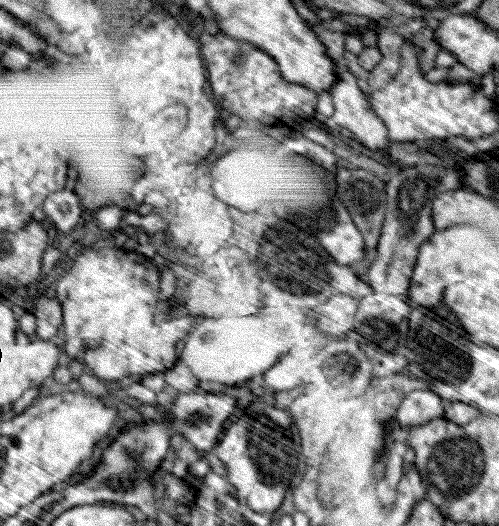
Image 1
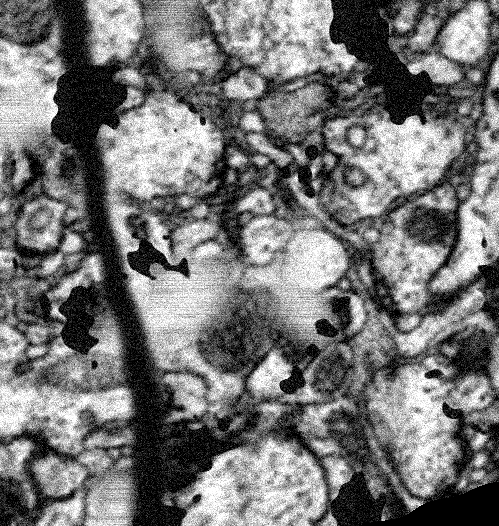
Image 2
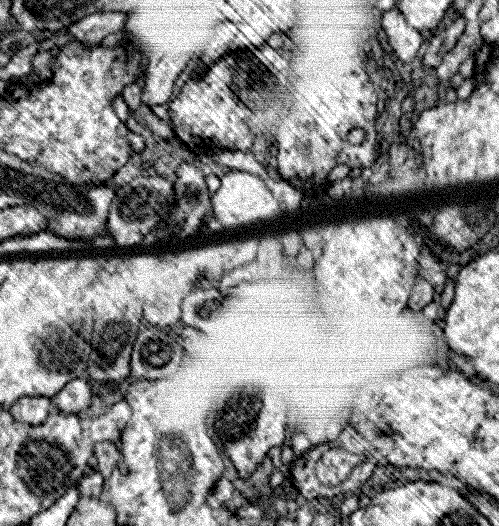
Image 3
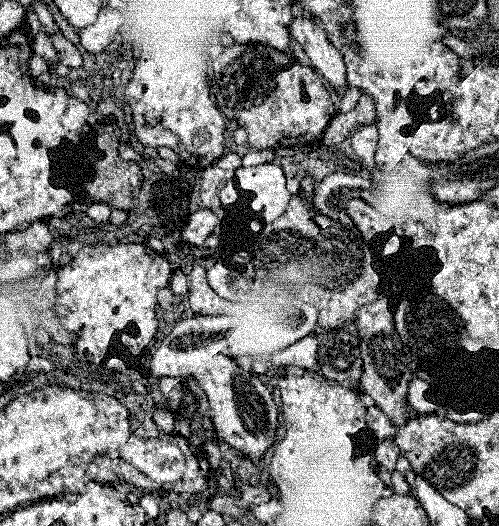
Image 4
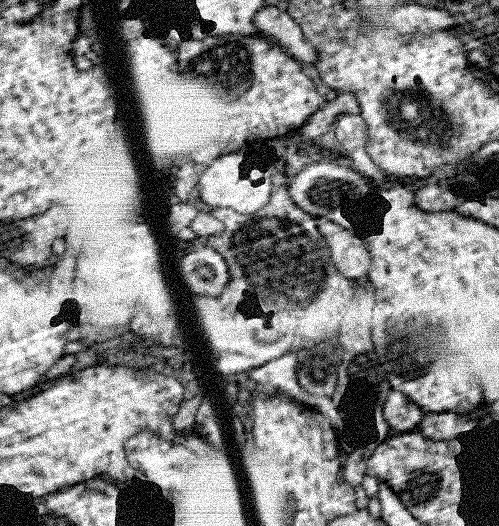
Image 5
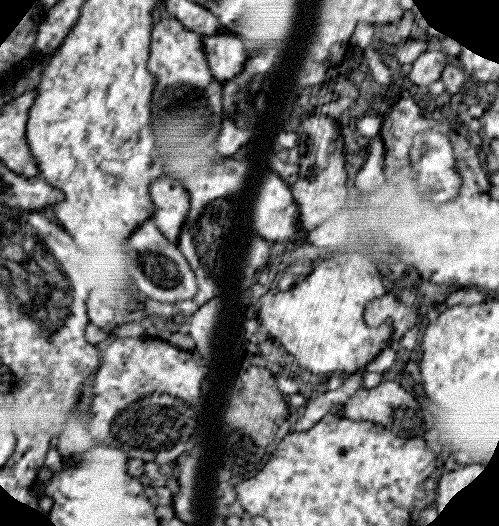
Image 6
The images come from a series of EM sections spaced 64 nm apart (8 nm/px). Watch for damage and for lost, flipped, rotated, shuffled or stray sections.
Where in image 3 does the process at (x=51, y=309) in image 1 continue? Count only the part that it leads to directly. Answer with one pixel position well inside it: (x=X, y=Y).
(x=421, y=294)

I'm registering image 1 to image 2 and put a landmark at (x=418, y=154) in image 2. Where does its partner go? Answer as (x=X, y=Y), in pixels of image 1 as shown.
(x=164, y=57)

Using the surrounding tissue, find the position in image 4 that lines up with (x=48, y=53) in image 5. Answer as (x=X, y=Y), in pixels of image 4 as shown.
(x=9, y=74)

